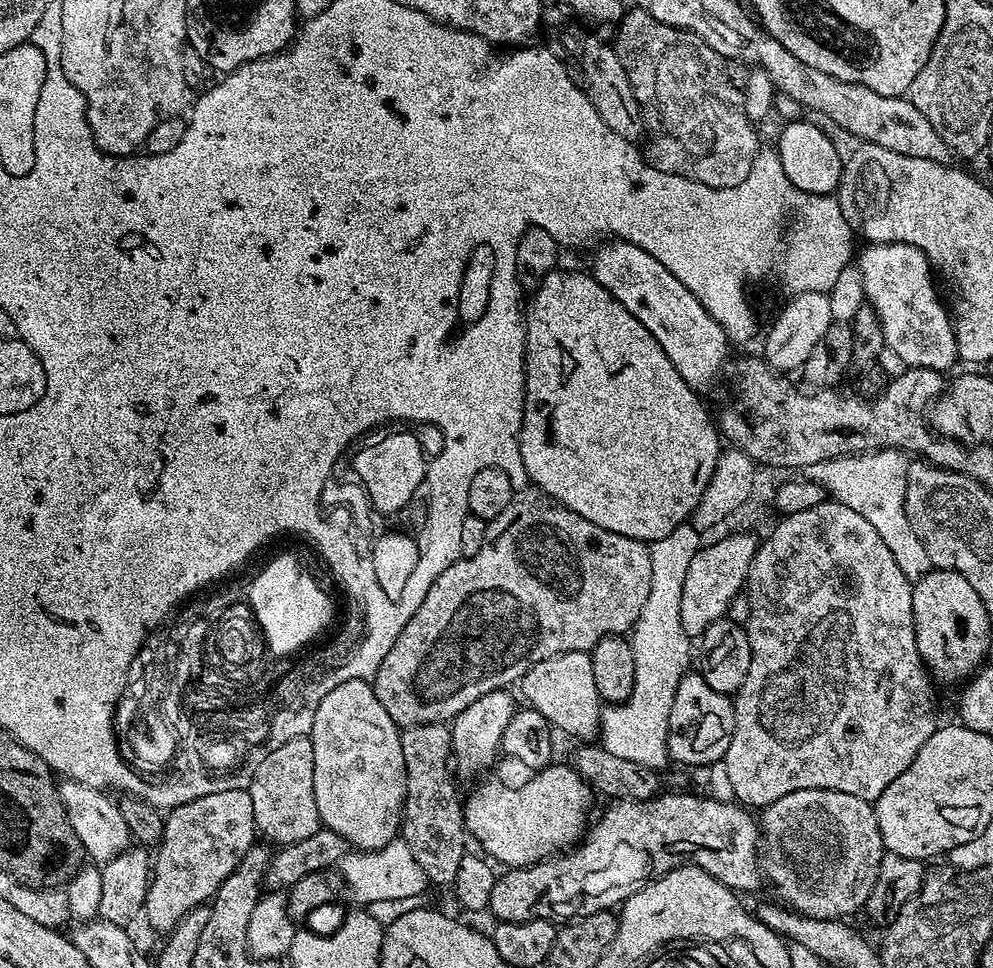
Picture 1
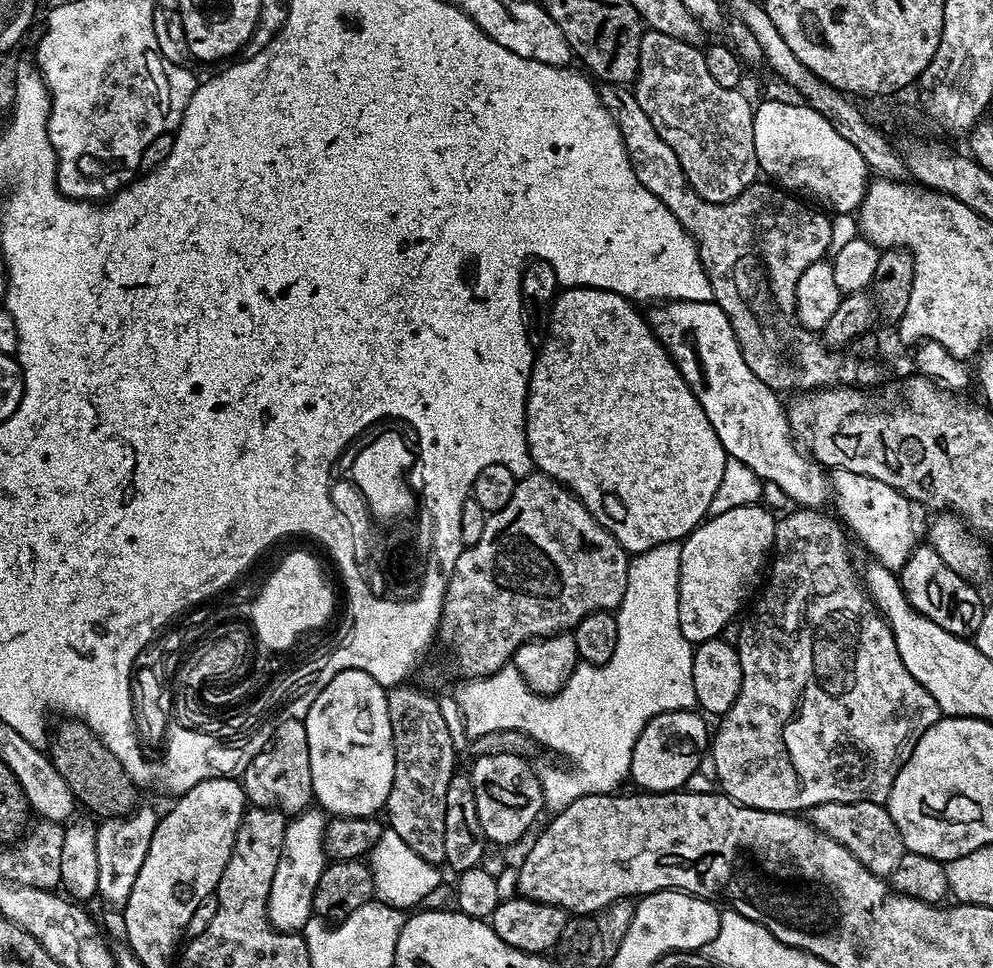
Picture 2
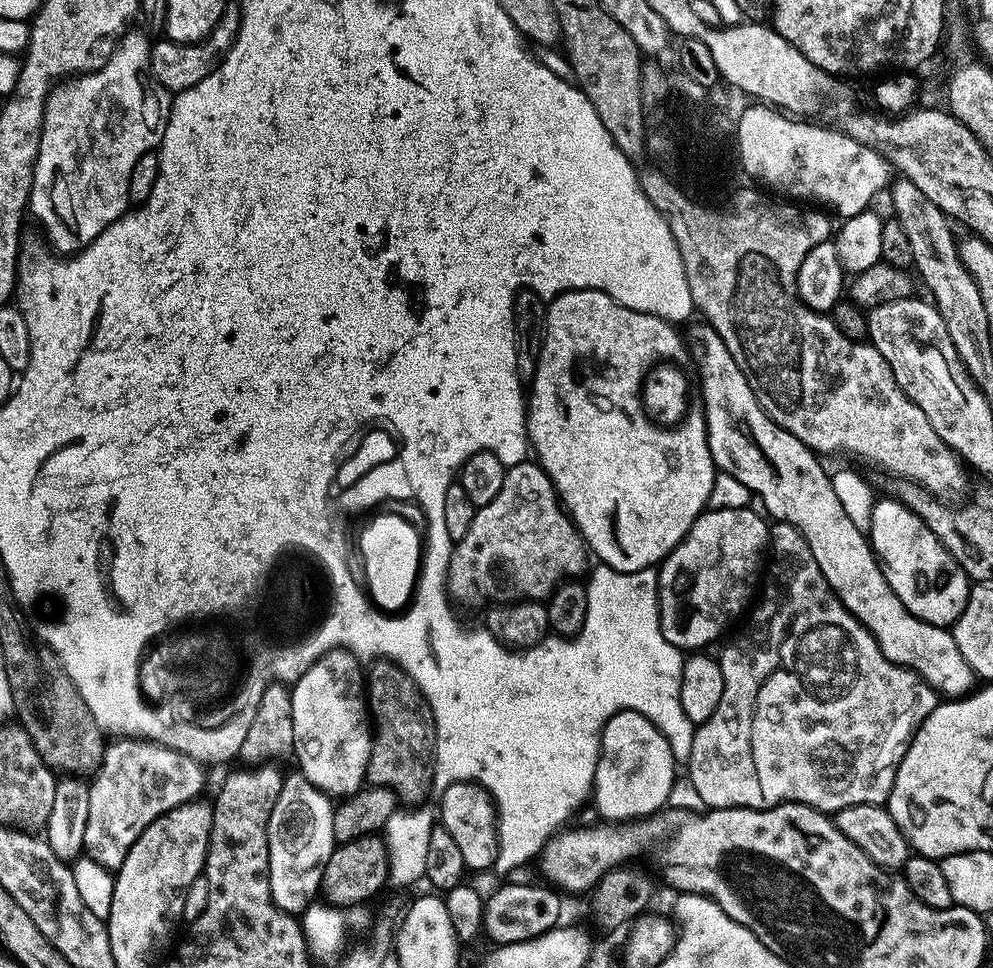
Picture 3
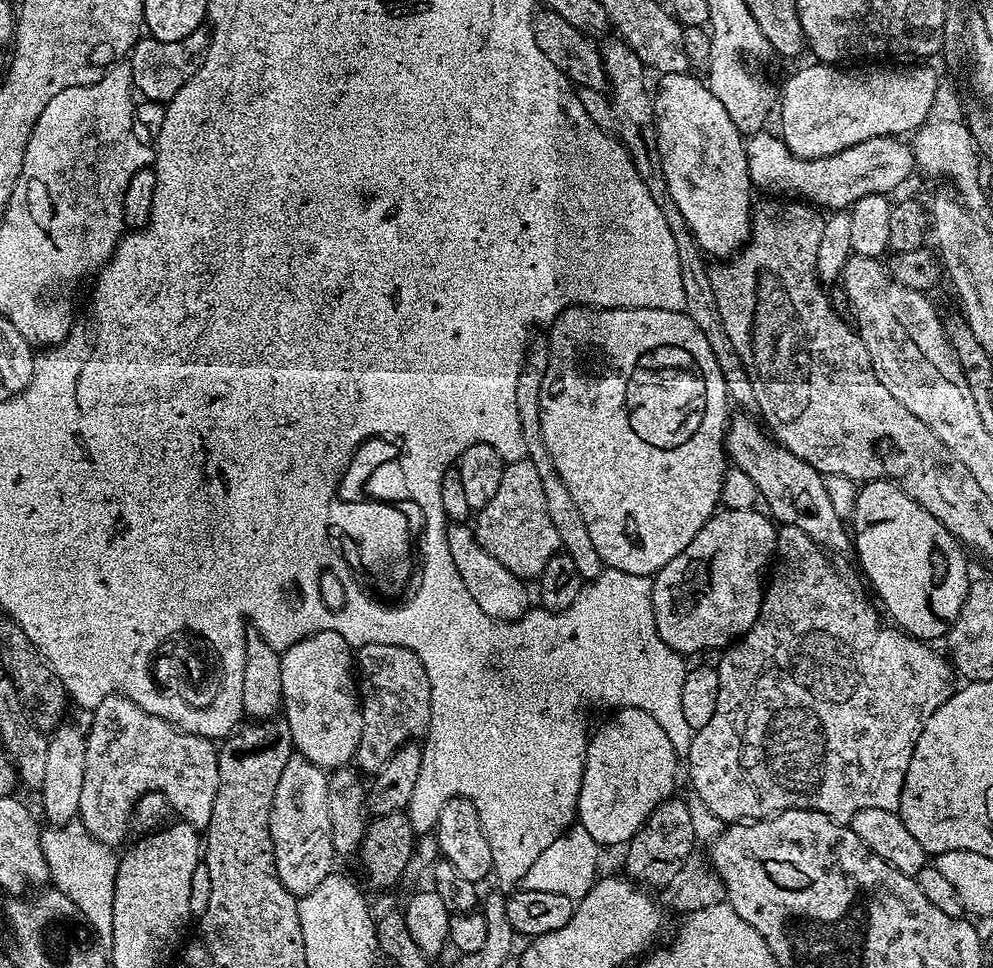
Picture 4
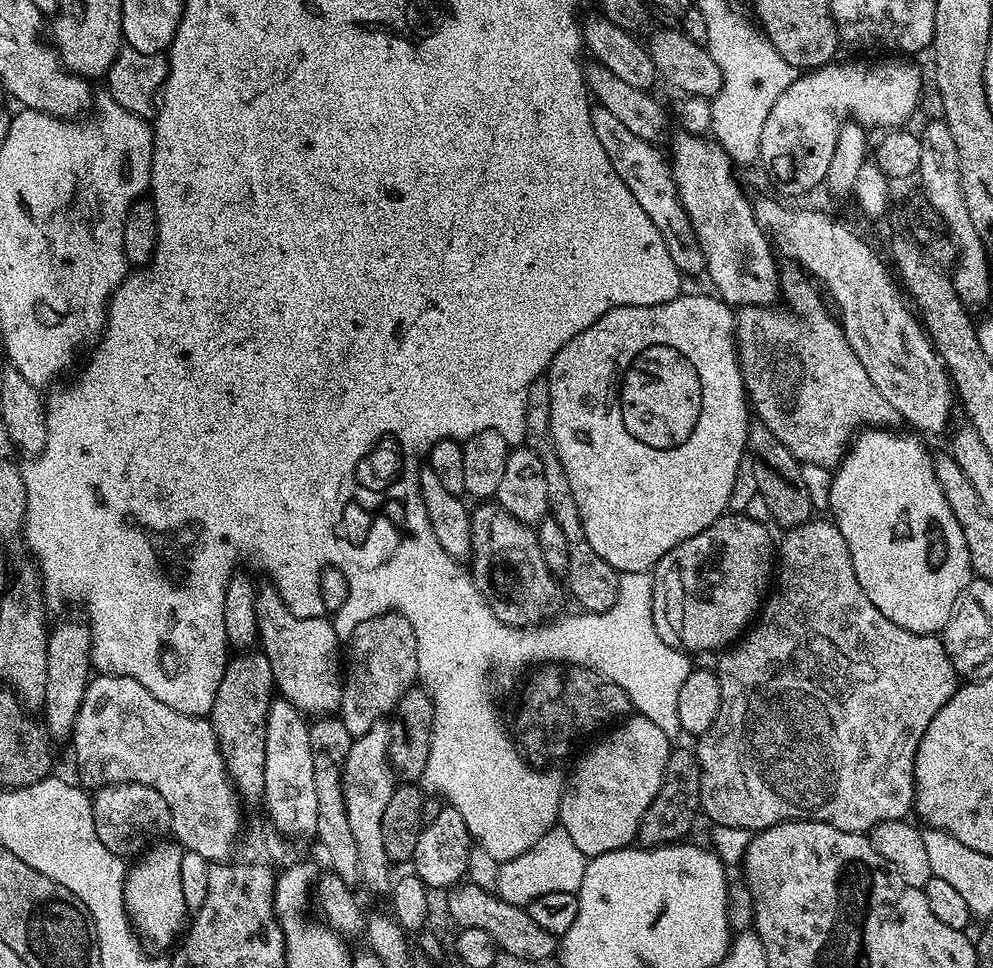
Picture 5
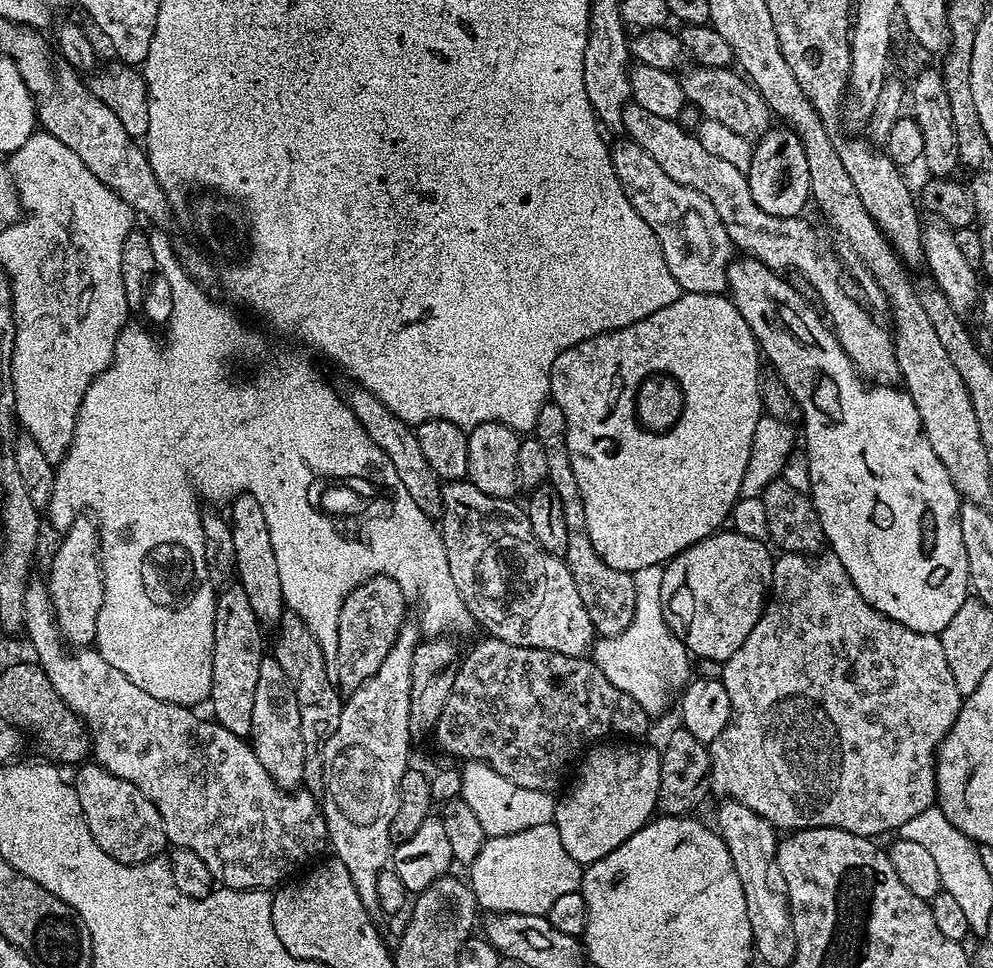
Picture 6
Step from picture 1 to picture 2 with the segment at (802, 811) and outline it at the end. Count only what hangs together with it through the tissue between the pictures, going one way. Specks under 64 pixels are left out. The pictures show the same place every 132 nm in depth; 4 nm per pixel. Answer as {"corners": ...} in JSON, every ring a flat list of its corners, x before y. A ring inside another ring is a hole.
{"corners":[[826,802,810,809,810,823,817,832,823,836,829,836,846,846,876,876,891,877,892,871,902,862,906,851,902,838,890,818,887,807,884,804,874,802,850,802,839,804,838,802]]}

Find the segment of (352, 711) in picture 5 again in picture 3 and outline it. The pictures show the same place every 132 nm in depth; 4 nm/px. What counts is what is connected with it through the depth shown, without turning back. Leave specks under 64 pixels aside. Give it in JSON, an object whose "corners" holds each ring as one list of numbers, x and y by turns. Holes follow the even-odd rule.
{"corners":[[380,662,372,667,366,672,366,703,376,733,367,779,373,785,391,789,401,805,423,805,432,784,435,750,435,720,430,706,403,668,391,662]]}

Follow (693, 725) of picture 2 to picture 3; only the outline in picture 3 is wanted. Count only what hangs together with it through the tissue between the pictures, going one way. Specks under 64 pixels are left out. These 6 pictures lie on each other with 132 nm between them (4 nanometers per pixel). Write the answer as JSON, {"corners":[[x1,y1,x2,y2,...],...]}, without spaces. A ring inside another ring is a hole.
{"corners":[[637,712,614,714,600,735,600,757,592,783,596,808,608,822,638,820,659,812,669,803,676,771,672,747,647,718]]}

